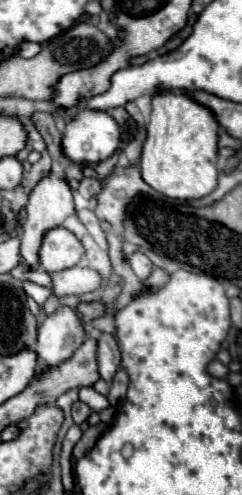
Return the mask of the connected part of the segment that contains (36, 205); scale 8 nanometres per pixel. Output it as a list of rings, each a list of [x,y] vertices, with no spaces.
[[[48,172],[46,176],[42,176],[38,180],[38,184],[34,186],[34,190],[30,192],[28,198],[28,206],[26,206],[26,220],[22,224],[22,246],[20,246],[20,254],[26,260],[28,266],[36,266],[38,264],[38,248],[40,248],[40,240],[44,236],[44,232],[48,232],[50,228],[62,226],[64,220],[68,216],[74,214],[74,198],[72,198],[72,188],[66,182],[66,178],[56,176],[52,172]]]

